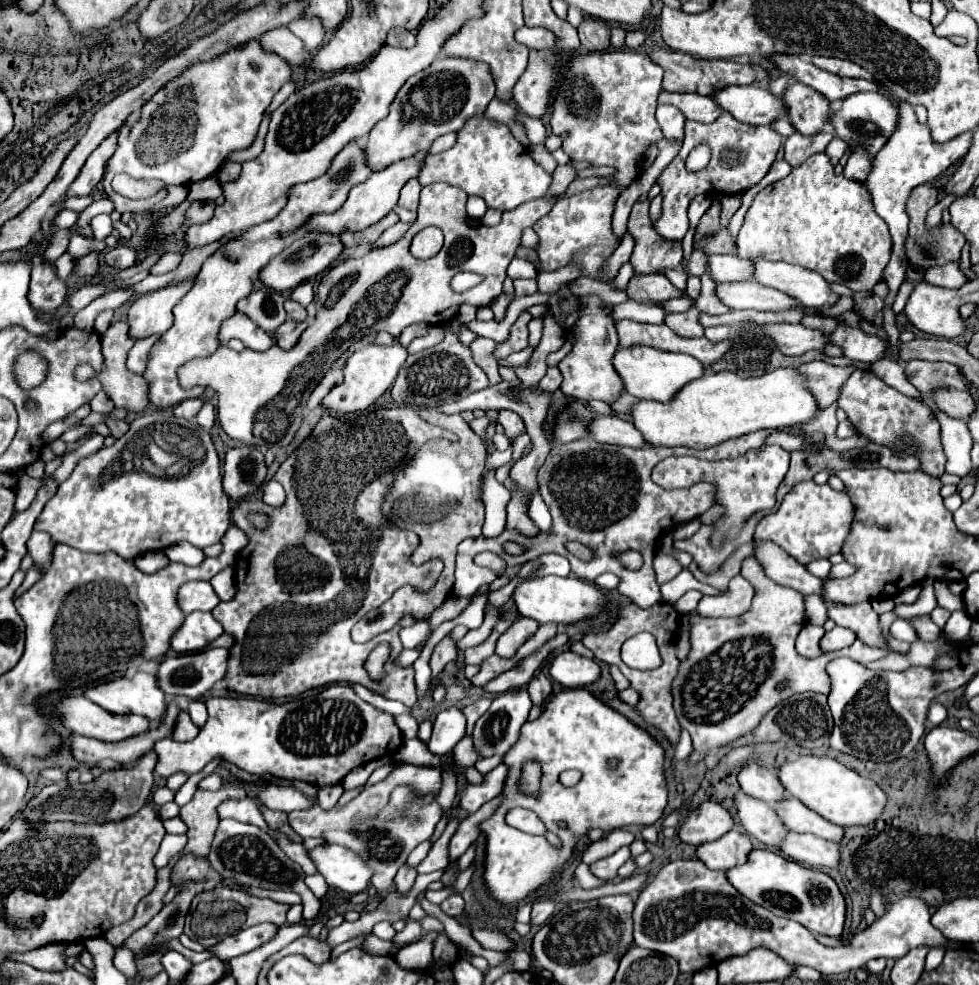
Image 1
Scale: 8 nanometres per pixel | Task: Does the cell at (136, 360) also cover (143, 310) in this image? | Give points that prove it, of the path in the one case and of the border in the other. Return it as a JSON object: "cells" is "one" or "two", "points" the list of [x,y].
{"cells":"two","points":[[136,342],[141,339],[151,338],[155,335],[159,336]]}

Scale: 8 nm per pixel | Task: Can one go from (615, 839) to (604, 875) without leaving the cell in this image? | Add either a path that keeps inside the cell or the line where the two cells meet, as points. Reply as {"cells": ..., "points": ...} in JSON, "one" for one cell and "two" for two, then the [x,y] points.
{"cells":"two","points":[[589,865],[592,862],[602,859],[603,857],[608,857],[609,855],[612,855],[621,847],[629,846]]}

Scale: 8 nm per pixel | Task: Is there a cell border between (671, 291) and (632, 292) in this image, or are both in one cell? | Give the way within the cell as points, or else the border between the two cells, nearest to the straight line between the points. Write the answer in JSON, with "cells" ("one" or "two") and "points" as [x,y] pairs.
{"cells":"one","points":[[647,287]]}

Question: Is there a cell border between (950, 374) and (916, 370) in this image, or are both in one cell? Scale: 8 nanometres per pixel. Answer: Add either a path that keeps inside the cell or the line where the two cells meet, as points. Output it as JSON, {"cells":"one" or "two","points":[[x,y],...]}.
{"cells":"one","points":[[934,366]]}

